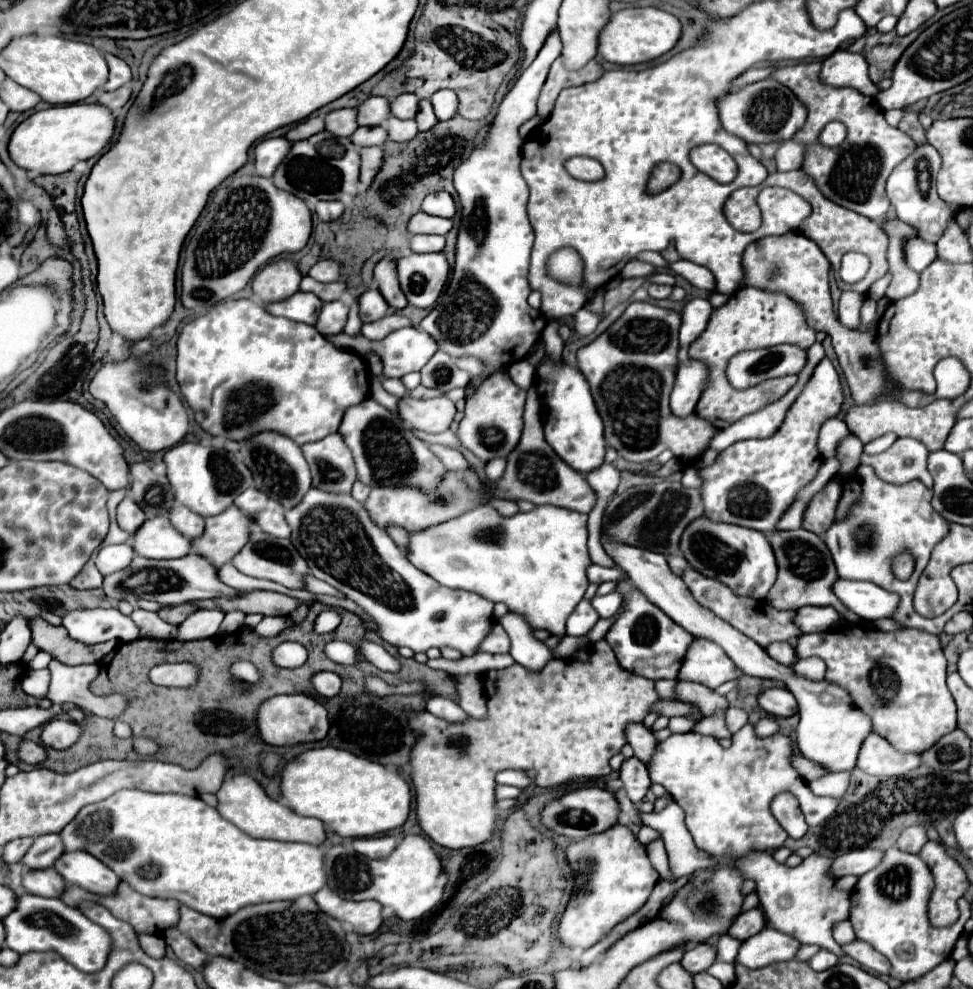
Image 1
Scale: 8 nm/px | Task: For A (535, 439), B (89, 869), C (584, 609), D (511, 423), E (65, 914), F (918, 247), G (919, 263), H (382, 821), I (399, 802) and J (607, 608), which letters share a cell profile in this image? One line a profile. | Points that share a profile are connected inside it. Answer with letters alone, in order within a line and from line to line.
A
B
C
D
E
F G
H I
J

